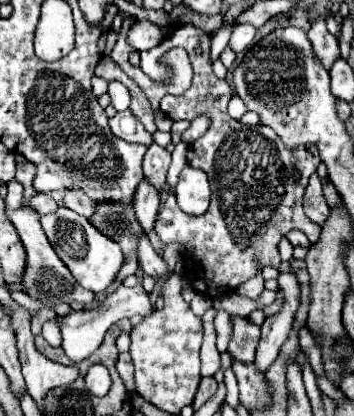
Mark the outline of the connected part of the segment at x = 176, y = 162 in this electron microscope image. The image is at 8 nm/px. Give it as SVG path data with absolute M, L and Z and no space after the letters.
M178 143L176 147L174 147L174 151L172 151L172 165L170 165L170 169L168 169L168 187L174 191L174 185L178 183L178 175L180 175L180 171L182 171L182 167L186 165L186 149L188 149L188 145L186 143Z

